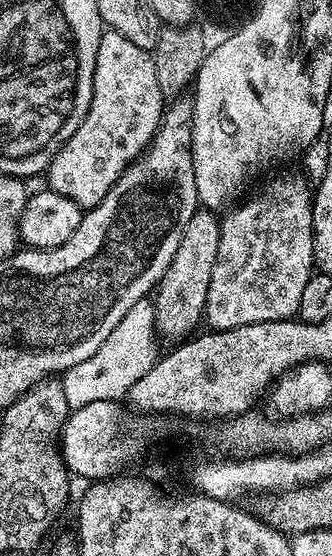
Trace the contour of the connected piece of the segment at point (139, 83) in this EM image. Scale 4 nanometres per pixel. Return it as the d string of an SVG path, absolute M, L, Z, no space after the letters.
M109 29L103 30L100 37L100 49L96 49L96 73L92 77L92 105L80 129L68 137L68 141L52 157L50 167L44 173L49 190L64 197L72 197L76 205L84 209L95 207L112 189L116 180L126 172L127 167L150 146L154 135L162 124L164 100L160 93L160 84L156 81L156 65L151 52L140 49L133 41L128 41L121 33Z

